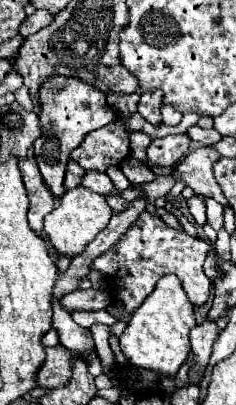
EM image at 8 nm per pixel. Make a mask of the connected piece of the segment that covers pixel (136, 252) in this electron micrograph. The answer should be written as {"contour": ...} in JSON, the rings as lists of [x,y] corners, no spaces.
{"contour":[[[147,210],[139,214],[139,218],[135,220],[135,224],[127,230],[127,234],[123,234],[117,244],[113,248],[109,248],[107,252],[103,252],[103,256],[95,258],[91,262],[91,270],[103,274],[109,282],[109,286],[117,292],[117,300],[123,304],[121,312],[115,310],[115,306],[107,306],[107,312],[113,314],[117,320],[123,320],[123,322],[129,322],[131,314],[143,304],[143,300],[155,290],[157,286],[157,280],[165,274],[177,274],[179,280],[183,282],[183,288],[191,300],[193,306],[203,306],[207,300],[209,300],[209,294],[211,294],[211,280],[203,274],[203,262],[205,262],[205,256],[209,252],[209,244],[201,238],[193,238],[189,236],[185,230],[173,230],[169,228],[157,214],[149,214]]]}

